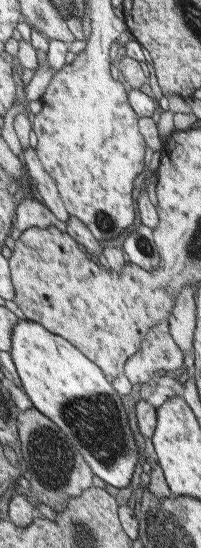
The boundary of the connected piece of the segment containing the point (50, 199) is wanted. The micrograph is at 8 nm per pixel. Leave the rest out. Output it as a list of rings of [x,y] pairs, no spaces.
[[[36,148],[23,150],[24,162],[28,168],[28,174],[35,182],[36,189],[40,193],[44,205],[51,209],[51,213],[63,223],[68,223],[70,219],[69,211],[65,207],[59,186],[53,176],[45,169]]]

